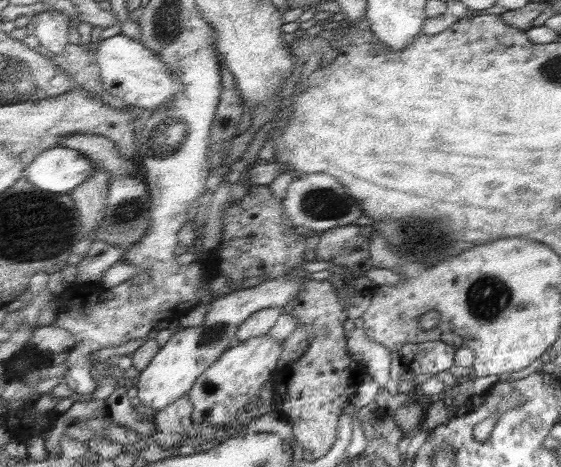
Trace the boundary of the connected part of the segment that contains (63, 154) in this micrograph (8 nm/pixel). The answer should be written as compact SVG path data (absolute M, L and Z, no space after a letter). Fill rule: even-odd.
M53 147L38 152L37 158L24 169L24 178L43 191L69 194L93 176L95 163L83 153L67 147Z

